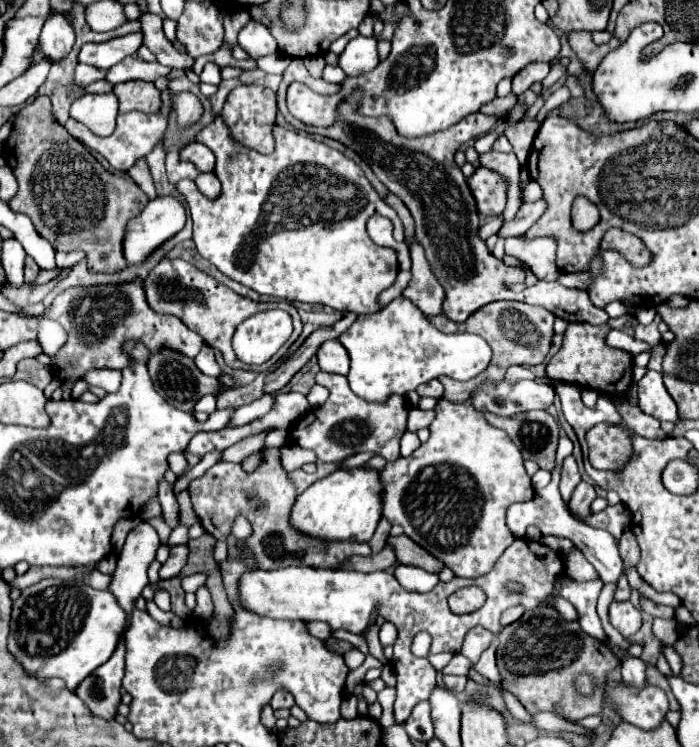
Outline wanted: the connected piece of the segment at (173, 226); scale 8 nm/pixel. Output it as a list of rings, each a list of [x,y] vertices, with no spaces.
[[[162,195],[162,197],[152,199],[146,205],[146,209],[128,223],[126,237],[124,237],[124,257],[126,257],[126,263],[128,265],[142,263],[158,245],[162,245],[168,237],[178,233],[184,227],[184,223],[186,223],[186,209],[184,209],[184,203],[178,197]]]

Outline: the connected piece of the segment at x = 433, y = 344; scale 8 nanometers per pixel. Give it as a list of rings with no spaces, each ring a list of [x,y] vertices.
[[[396,297],[376,315],[358,315],[352,327],[344,331],[344,347],[352,361],[350,389],[370,403],[386,403],[390,395],[406,395],[440,375],[468,381],[482,373],[492,357],[488,343],[480,335],[440,333],[406,297]]]

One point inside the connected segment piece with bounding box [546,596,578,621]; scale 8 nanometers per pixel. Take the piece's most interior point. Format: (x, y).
(567, 611)

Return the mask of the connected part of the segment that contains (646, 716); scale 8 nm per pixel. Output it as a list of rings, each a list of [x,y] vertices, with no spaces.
[[[620,685],[610,691],[610,701],[620,717],[640,729],[656,729],[668,713],[668,697],[662,689],[646,685],[644,689],[628,689]]]

